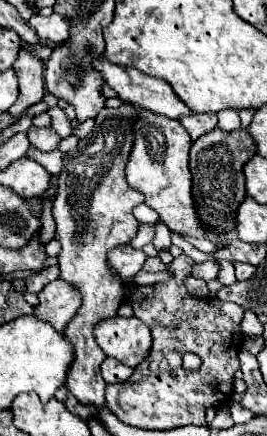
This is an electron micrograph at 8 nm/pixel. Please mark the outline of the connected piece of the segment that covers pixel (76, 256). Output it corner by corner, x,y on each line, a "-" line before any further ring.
123,103
117,109
105,107
97,117
95,117
95,129
87,139
81,139
77,145
77,151
65,153
63,157
63,169
57,177
57,197
53,201
53,219
57,223
55,239
61,243
61,253
59,253
59,267
61,267
61,277
75,287
81,289
83,295
83,305
77,311
77,315
71,319
71,323
65,329
65,335
71,337
71,343
75,347
75,361
71,365
69,377
67,377
67,389
75,399
79,399
81,405
91,405
95,409
105,407
105,387
107,383
101,377
99,365
105,359
105,353
101,347
95,343
93,329
99,321
115,317
117,309
123,303
123,281
121,277
109,267
107,263
107,253
117,247
119,243
127,243
137,235
137,219
133,217
133,207
143,203
143,195
139,195
135,189
129,187
125,181
125,165
127,165
127,155
131,153
131,139
133,139
133,121
135,121
137,109
133,105

